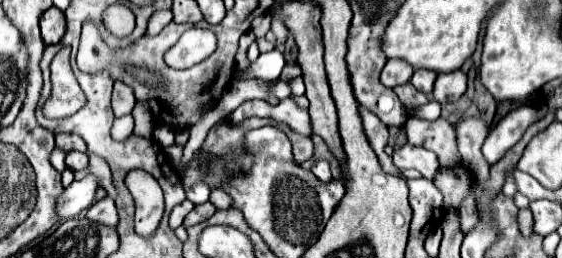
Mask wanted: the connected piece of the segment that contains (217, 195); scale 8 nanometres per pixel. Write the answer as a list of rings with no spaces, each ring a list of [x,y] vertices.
[[[221,187],[219,189],[211,189],[211,197],[209,201],[217,207],[217,209],[227,209],[227,207],[233,207],[233,199],[227,191],[223,191]]]

